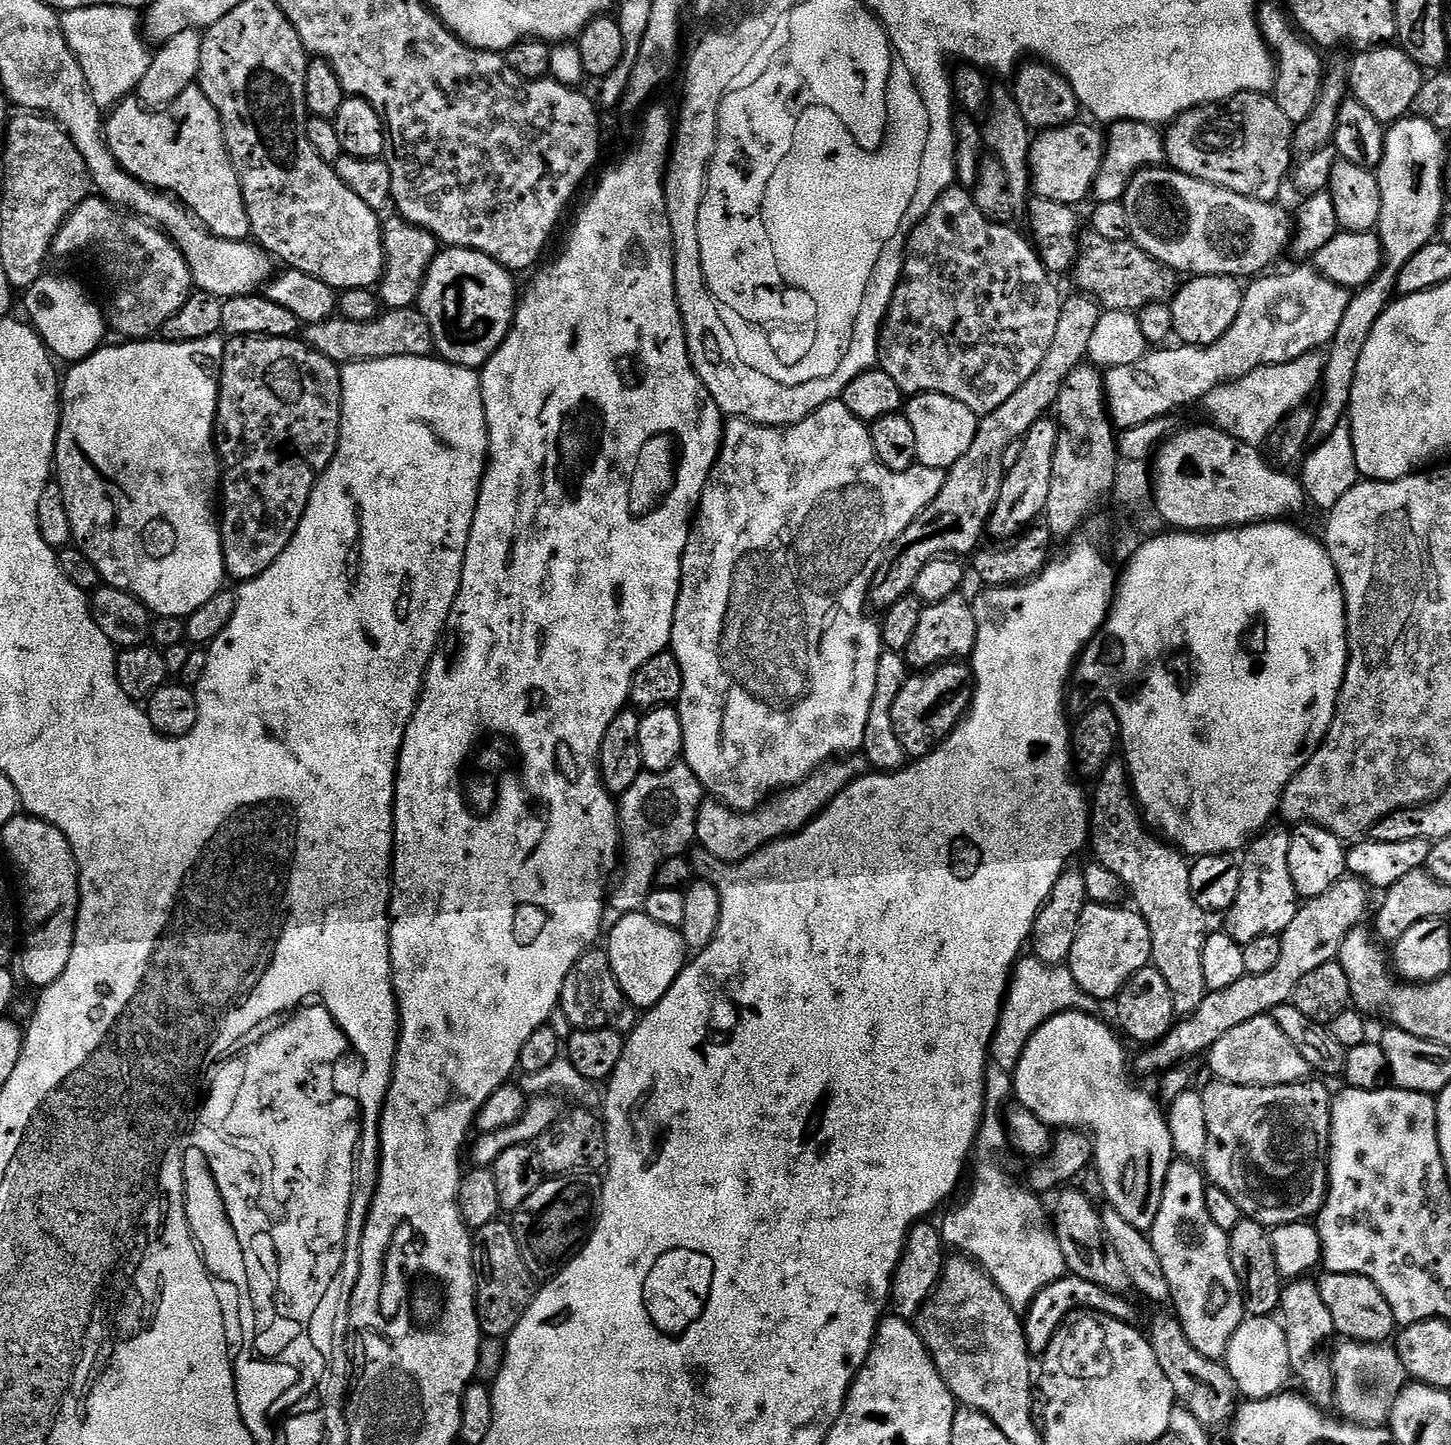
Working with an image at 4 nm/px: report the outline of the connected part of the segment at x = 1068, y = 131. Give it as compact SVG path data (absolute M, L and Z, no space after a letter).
M1073 122L1064 128L1049 128L1041 131L1032 141L1032 188L1035 195L1050 198L1054 202L1062 202L1073 206L1080 206L1084 199L1092 196L1092 188L1096 185L1099 170L1104 162L1106 136L1103 131L1091 128L1088 124Z

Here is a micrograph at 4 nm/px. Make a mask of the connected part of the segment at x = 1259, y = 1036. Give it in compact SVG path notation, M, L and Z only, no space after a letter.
M1271 1015L1250 1018L1250 1022L1234 1026L1230 1034L1222 1034L1222 1038L1218 1038L1218 1042L1208 1049L1206 1059L1212 1067L1213 1077L1225 1080L1227 1084L1265 1088L1279 1084L1299 1084L1310 1076L1306 1058L1302 1058L1294 1042L1290 1042L1290 1038L1278 1030L1278 1022L1274 1022Z

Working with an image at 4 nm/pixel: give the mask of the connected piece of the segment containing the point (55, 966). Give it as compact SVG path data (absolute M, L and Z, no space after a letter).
M18 814L2 829L2 836L4 836L4 848L8 851L8 856L12 859L12 864L16 867L17 874L20 875L20 896L18 892L18 904L19 907L20 904L24 907L24 920L22 916L22 948L24 944L24 961L21 962L20 968L24 971L25 978L36 987L36 990L43 990L50 987L58 978L62 978L62 974L66 970L66 962L70 962L70 954L72 953L72 947L76 941L76 916L80 913L80 867L76 865L74 850L66 838L66 834L62 834L62 830L50 826L44 820L37 820L35 816Z

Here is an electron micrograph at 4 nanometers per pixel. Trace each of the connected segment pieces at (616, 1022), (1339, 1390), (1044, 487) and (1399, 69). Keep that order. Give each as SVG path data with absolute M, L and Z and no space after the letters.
M589 950L566 974L566 982L562 986L559 1011L566 1014L573 1029L586 1030L614 1030L629 1033L638 1023L638 1009L628 1000L626 994L611 969L607 951Z
M1387 1343L1341 1345L1337 1352L1335 1349L1331 1353L1335 1411L1340 1411L1339 1415L1353 1424L1387 1425L1398 1394L1410 1380L1400 1355Z
M1052 418L1039 420L1024 437L1024 451L1016 467L1005 473L998 502L989 520L988 532L996 538L1013 539L1021 535L1047 509L1050 480L1053 478L1054 454L1057 448L1059 423Z
M1370 48L1357 51L1353 56L1356 57L1348 72L1351 99L1362 102L1362 106L1366 106L1366 110L1370 110L1370 114L1374 114L1380 124L1391 126L1415 109L1418 90L1422 90L1426 76L1420 65L1404 53L1403 48Z

